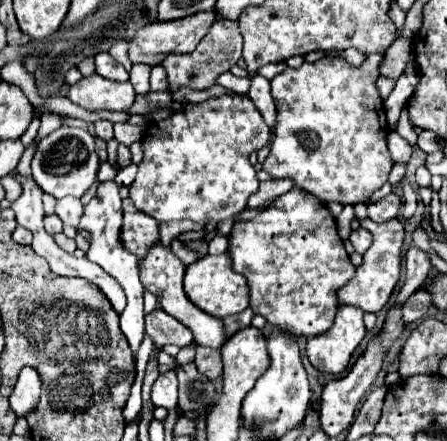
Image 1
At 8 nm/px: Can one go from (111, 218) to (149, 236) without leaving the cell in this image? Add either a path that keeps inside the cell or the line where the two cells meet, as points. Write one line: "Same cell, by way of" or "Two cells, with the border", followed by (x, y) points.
Two cells, with the border (122, 199), (122, 209), (124, 209), (124, 212), (120, 241), (125, 250), (134, 254), (139, 260)

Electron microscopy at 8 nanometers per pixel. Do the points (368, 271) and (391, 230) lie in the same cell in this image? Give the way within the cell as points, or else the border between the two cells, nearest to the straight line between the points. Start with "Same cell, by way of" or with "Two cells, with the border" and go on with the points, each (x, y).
Same cell, by way of (375, 250)

